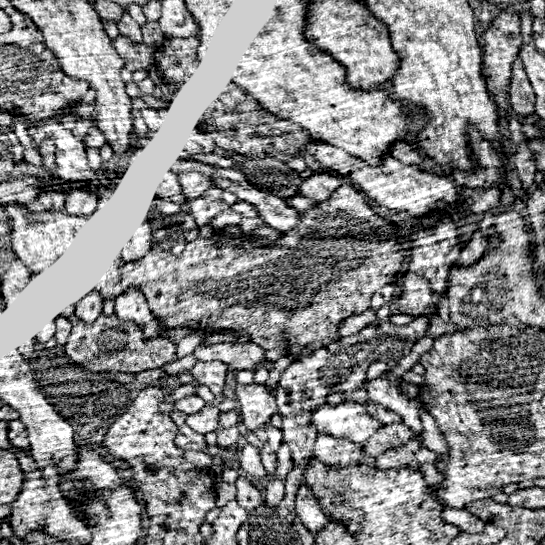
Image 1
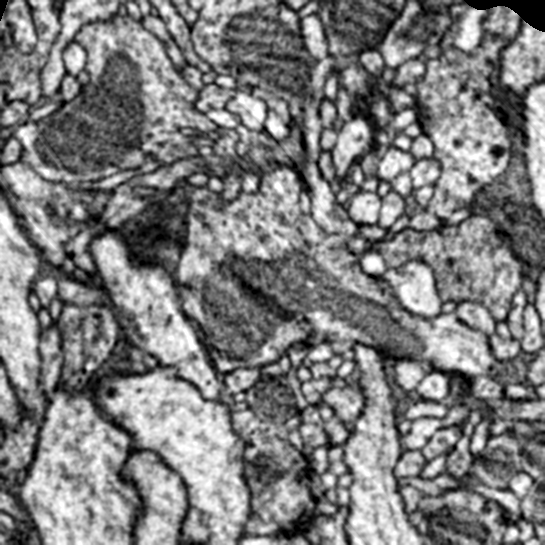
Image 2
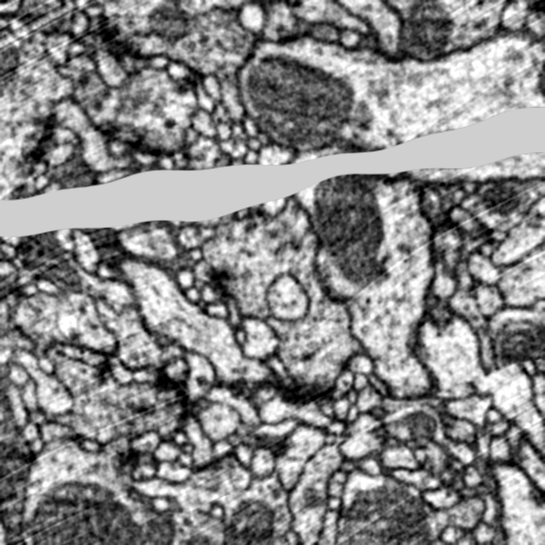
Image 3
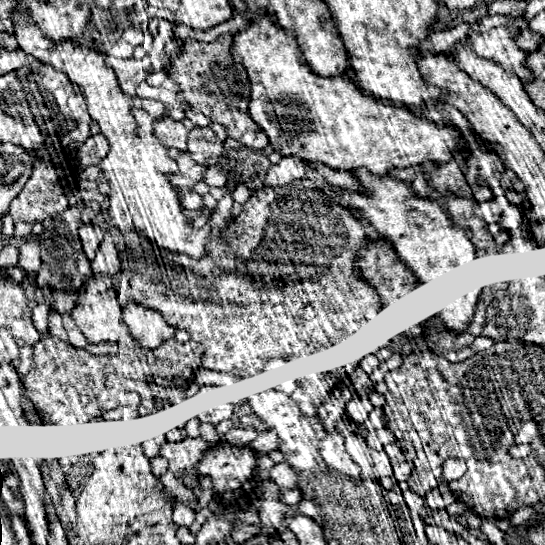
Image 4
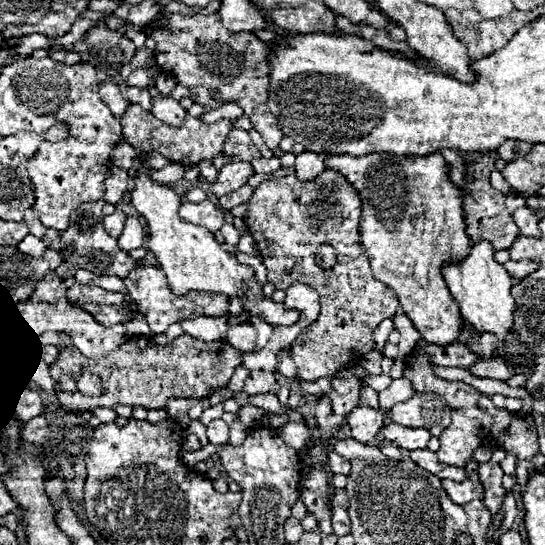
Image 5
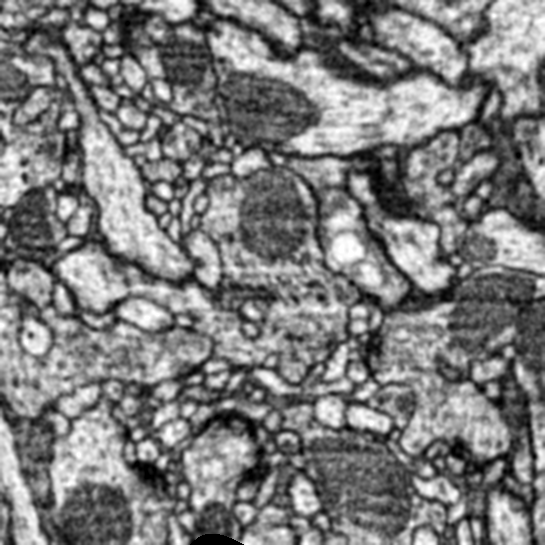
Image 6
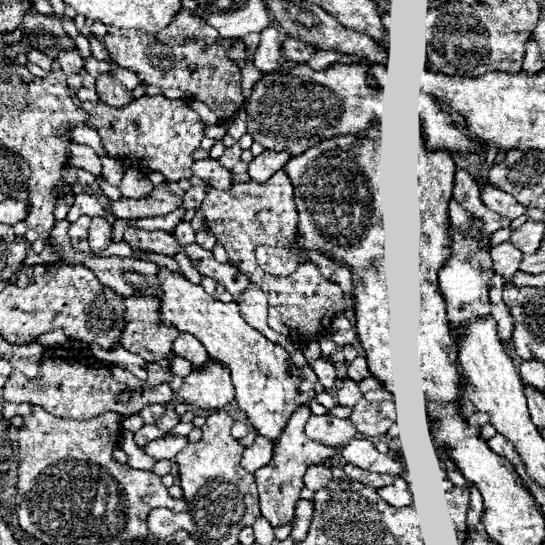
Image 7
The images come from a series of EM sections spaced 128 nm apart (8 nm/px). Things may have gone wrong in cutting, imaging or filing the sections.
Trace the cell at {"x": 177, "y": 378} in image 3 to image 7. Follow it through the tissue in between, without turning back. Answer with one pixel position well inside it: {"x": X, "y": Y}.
{"x": 187, "y": 347}

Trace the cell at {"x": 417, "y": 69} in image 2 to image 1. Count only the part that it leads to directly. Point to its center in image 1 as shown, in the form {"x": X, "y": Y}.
{"x": 226, "y": 493}

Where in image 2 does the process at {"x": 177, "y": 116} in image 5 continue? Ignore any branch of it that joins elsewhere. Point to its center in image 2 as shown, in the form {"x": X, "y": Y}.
{"x": 337, "y": 433}

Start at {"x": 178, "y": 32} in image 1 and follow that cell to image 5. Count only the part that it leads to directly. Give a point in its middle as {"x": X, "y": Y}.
{"x": 238, "y": 14}

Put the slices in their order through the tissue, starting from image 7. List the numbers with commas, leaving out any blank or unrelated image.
7, 3, 5, 6, 4, 2, 1

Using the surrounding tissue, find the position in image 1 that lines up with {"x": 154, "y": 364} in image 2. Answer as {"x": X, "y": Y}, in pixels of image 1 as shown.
{"x": 410, "y": 162}

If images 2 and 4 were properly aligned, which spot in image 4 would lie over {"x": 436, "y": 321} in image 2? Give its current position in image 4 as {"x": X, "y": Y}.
{"x": 104, "y": 321}

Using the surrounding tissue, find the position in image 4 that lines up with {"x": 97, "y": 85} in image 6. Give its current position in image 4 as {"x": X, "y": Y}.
{"x": 126, "y": 115}

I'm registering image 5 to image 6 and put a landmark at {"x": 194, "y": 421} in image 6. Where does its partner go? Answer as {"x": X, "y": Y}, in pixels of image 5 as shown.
{"x": 240, "y": 421}

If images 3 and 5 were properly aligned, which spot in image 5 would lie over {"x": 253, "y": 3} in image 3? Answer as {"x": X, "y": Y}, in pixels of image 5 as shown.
{"x": 284, "y": 24}

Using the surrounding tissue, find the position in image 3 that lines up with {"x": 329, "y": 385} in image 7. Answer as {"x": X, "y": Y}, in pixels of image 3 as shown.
{"x": 338, "y": 420}

